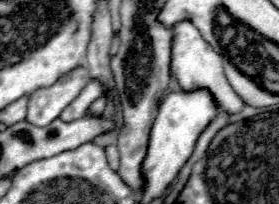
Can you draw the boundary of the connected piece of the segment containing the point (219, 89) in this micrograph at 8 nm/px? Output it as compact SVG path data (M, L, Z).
M187 20L173 24L173 44L171 44L171 72L177 78L179 86L183 90L195 90L195 88L207 88L213 98L217 100L217 104L233 114L239 112L245 104L243 100L239 100L239 96L235 96L235 90L227 84L227 78L223 74L223 58L211 48L211 44L207 44L201 36L201 32Z

